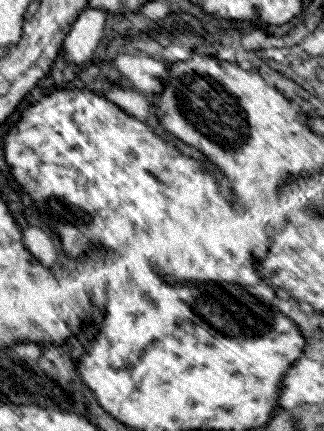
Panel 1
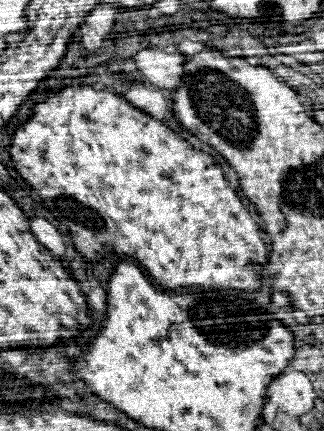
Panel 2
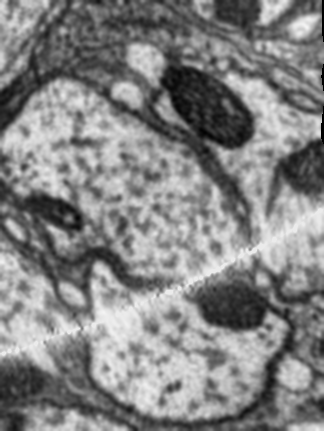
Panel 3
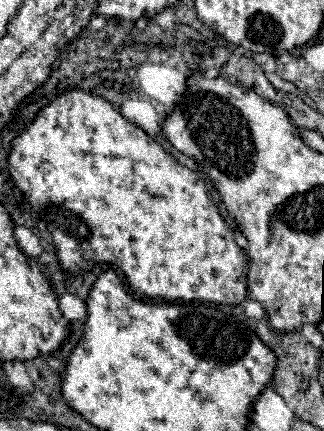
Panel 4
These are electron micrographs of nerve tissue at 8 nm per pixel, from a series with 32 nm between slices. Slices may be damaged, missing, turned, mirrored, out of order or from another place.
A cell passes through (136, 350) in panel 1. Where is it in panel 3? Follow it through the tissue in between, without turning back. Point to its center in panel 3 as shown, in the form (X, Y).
(194, 348)

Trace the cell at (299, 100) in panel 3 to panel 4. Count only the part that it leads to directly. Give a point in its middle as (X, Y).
(311, 137)

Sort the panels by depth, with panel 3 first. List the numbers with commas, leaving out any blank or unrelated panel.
3, 4, 2, 1

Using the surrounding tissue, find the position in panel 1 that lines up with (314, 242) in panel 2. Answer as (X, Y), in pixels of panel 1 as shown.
(317, 239)

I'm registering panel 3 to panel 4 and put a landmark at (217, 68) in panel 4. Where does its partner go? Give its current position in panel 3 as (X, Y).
(191, 44)

